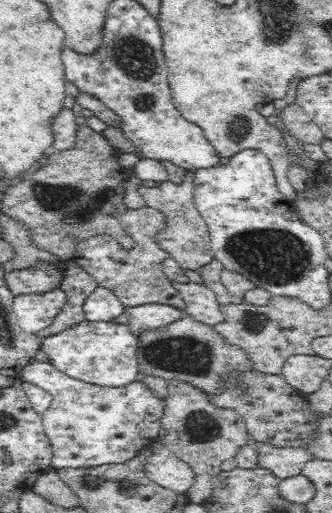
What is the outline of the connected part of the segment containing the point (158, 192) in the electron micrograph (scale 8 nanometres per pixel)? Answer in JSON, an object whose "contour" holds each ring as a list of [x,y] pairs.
{"contour":[[[187,172],[181,183],[167,180],[157,187],[137,186],[137,193],[145,199],[146,206],[161,211],[166,219],[166,227],[157,236],[153,236],[155,242],[160,248],[166,250],[184,271],[197,271],[214,260],[205,221],[197,213],[197,207],[193,205],[193,181],[191,180],[193,177]]]}

